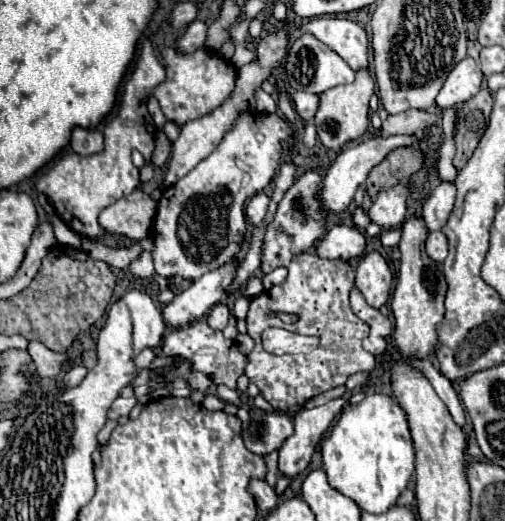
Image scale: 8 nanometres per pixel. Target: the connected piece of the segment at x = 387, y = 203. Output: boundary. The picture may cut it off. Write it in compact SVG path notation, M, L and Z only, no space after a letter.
M398 183L392 189L380 191L372 201L370 219L378 223L382 229L392 229L406 219L406 201L410 197L408 185Z

